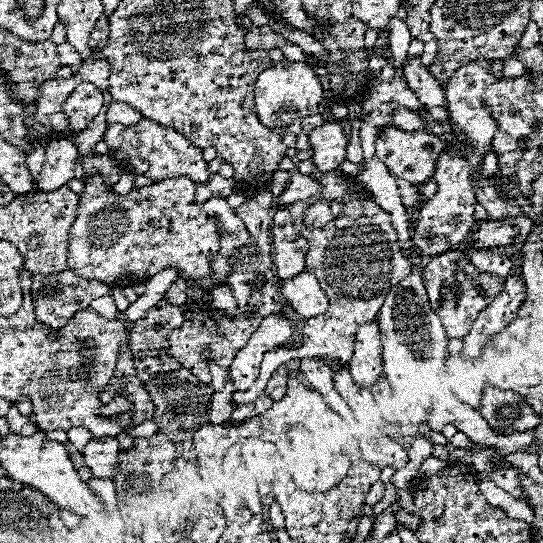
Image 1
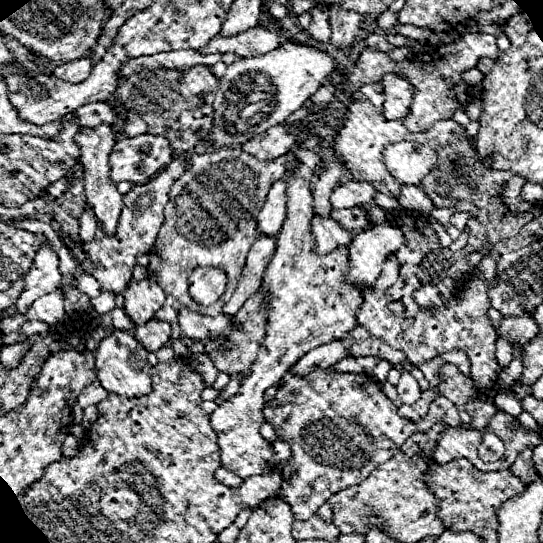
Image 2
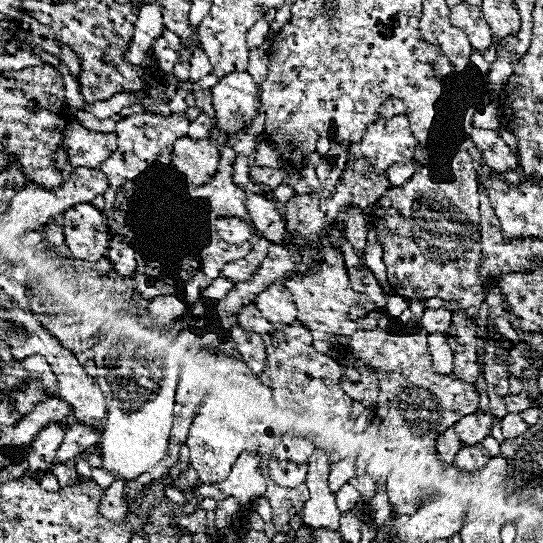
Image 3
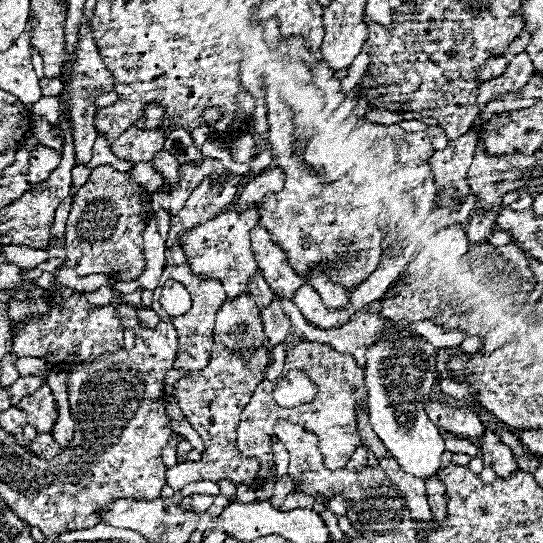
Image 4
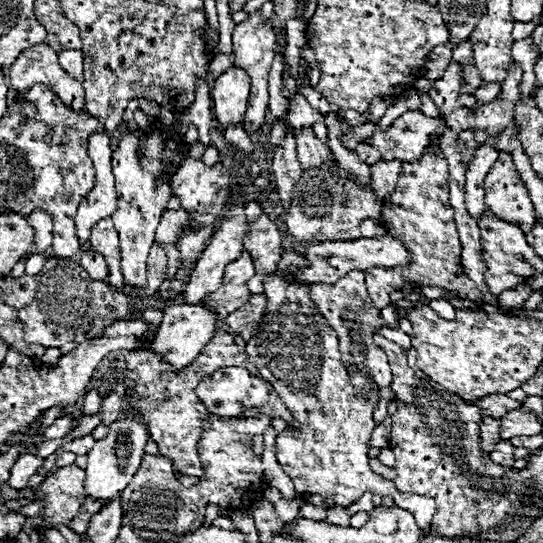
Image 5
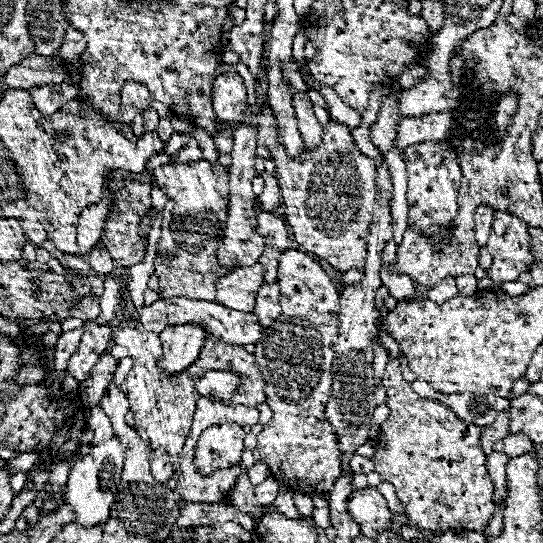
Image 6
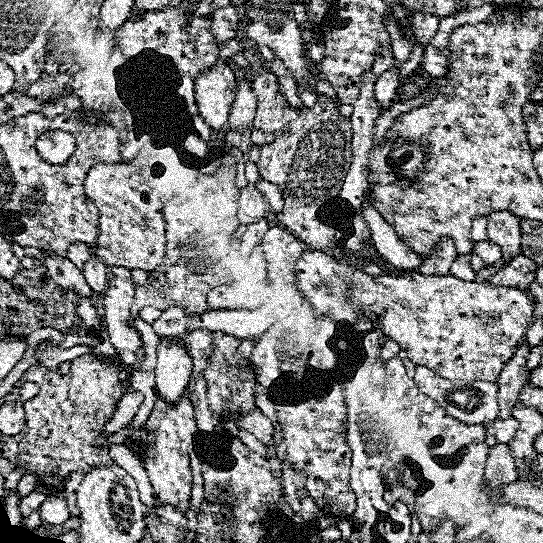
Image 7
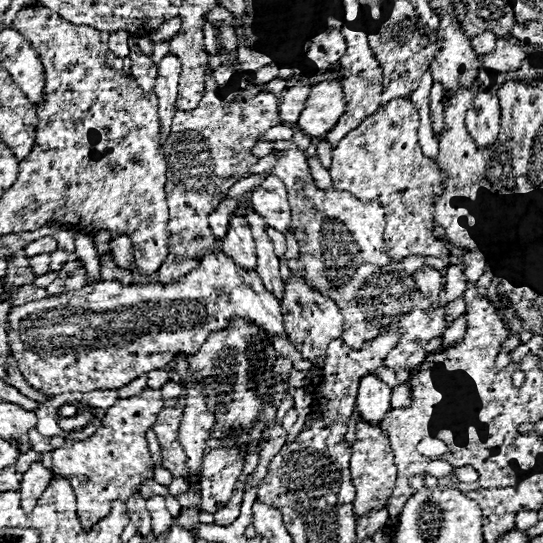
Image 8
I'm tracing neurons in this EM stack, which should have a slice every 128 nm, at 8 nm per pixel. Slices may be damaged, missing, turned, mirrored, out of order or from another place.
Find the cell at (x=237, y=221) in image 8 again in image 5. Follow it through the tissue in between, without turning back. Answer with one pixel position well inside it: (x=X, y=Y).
(x=328, y=457)

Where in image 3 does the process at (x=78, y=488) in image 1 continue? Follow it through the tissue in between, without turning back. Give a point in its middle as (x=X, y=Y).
(x=399, y=535)

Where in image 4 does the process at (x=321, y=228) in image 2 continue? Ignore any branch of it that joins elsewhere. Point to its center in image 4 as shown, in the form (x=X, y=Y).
(x=222, y=252)

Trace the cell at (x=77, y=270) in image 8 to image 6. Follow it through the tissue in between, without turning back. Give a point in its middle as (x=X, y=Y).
(x=467, y=285)

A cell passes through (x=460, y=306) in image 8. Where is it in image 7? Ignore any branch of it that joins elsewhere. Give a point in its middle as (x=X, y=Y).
(x=65, y=274)

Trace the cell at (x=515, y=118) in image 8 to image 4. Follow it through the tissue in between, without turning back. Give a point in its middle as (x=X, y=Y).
(x=491, y=177)

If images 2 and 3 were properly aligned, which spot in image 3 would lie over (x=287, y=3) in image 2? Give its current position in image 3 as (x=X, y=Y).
(x=82, y=455)

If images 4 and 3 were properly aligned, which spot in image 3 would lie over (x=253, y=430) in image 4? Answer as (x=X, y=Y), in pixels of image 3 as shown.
(x=303, y=444)

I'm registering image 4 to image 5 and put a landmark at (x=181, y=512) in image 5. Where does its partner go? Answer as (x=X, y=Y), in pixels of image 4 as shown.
(x=357, y=505)

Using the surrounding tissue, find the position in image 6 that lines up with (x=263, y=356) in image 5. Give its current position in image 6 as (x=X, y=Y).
(x=267, y=361)

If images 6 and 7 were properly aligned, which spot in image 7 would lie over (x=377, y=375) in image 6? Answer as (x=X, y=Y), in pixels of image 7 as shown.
(x=377, y=366)

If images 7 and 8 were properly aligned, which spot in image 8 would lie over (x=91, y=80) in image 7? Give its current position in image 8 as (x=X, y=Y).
(x=464, y=47)

